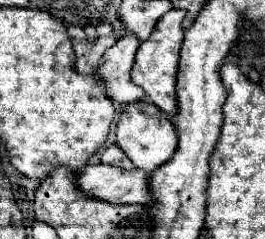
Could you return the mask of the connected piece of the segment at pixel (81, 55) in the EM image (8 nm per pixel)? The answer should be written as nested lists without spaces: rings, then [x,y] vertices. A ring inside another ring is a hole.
[[[68,27],[68,35],[74,41],[76,51],[76,71],[80,73],[94,73],[94,65],[98,65],[102,53],[116,43],[116,37],[98,37],[96,43],[86,45],[86,35],[80,27]]]

